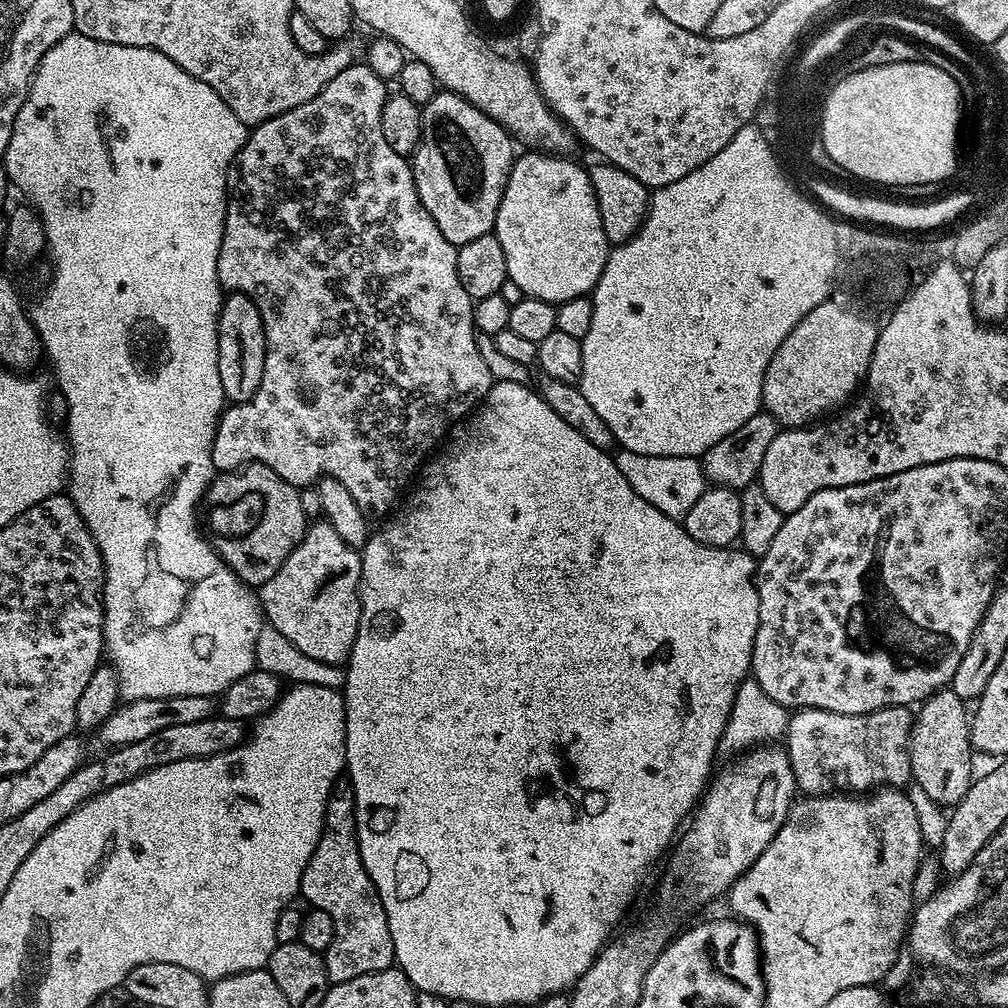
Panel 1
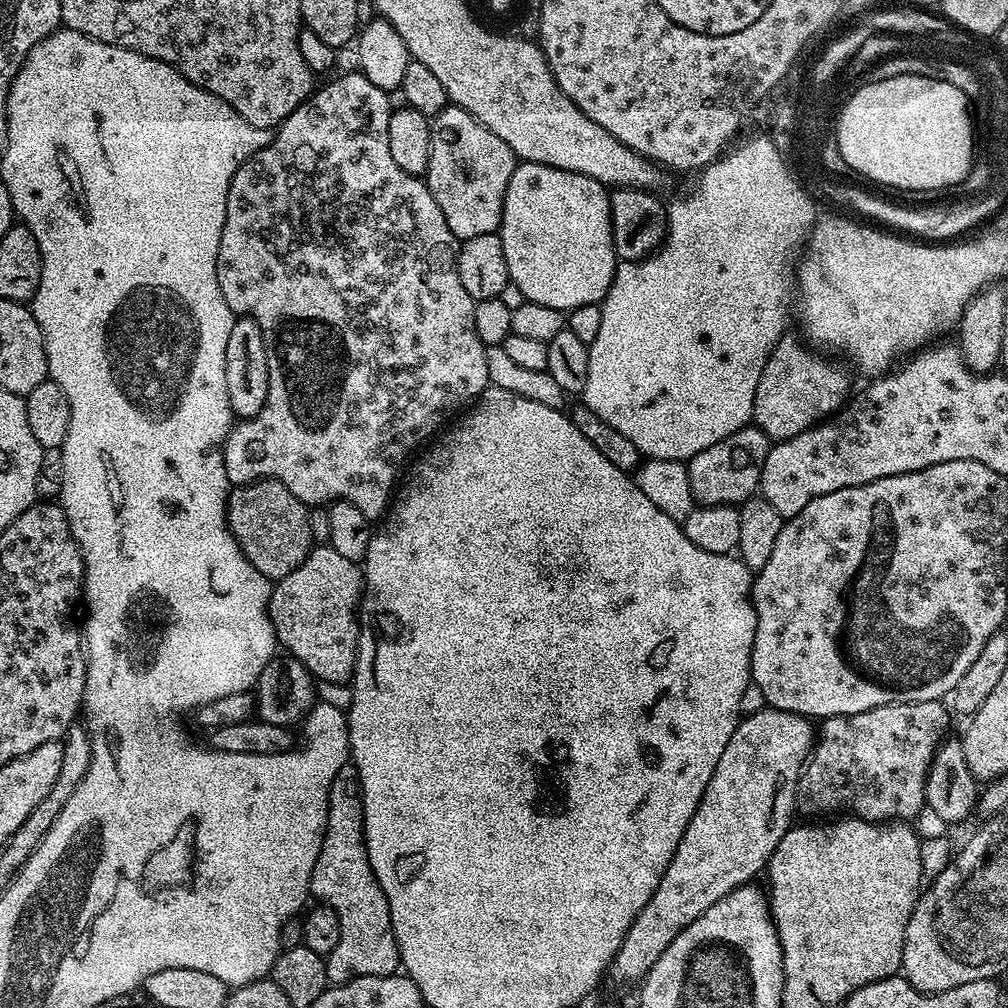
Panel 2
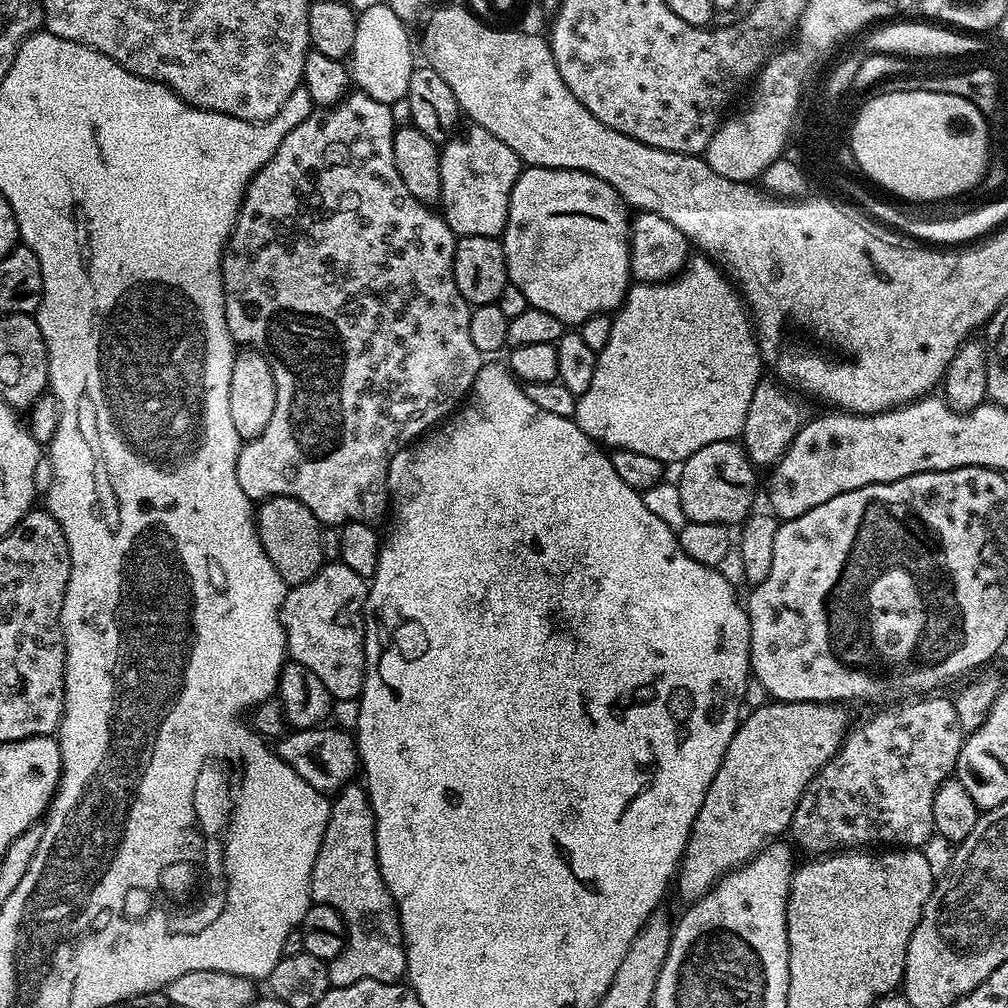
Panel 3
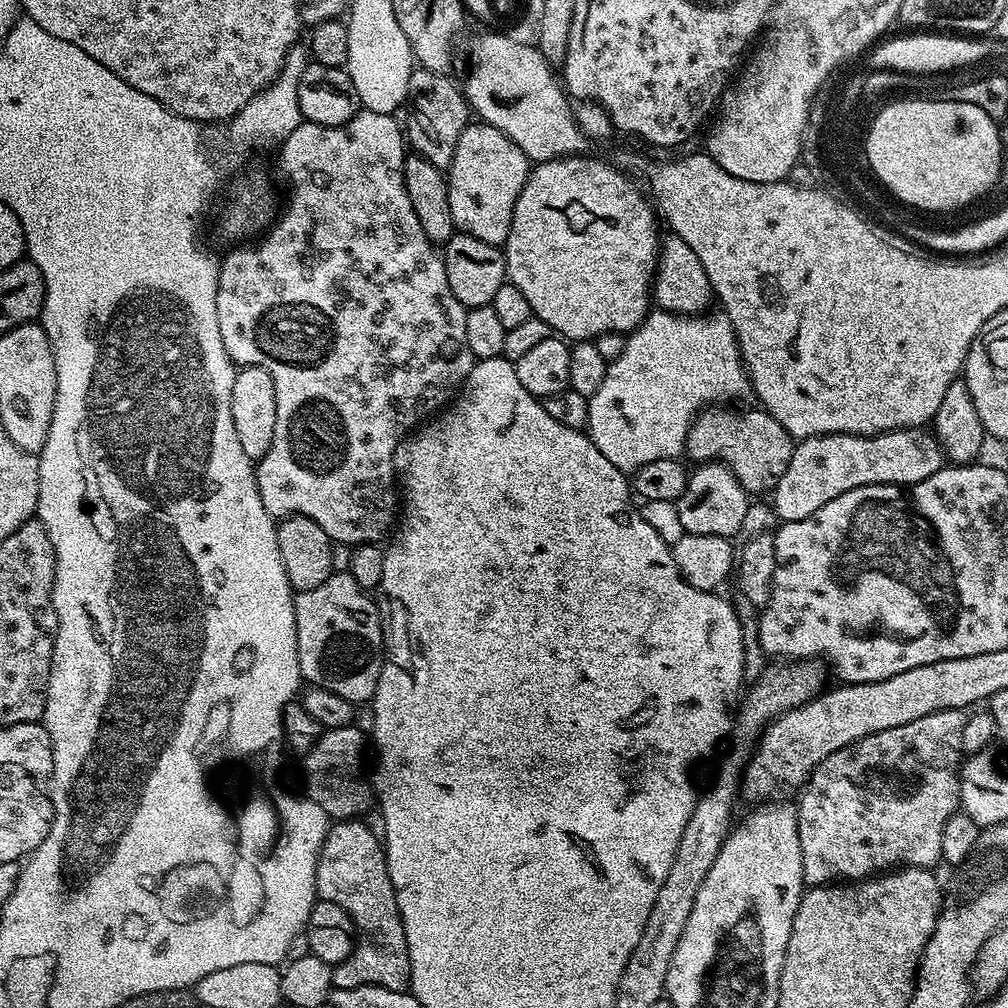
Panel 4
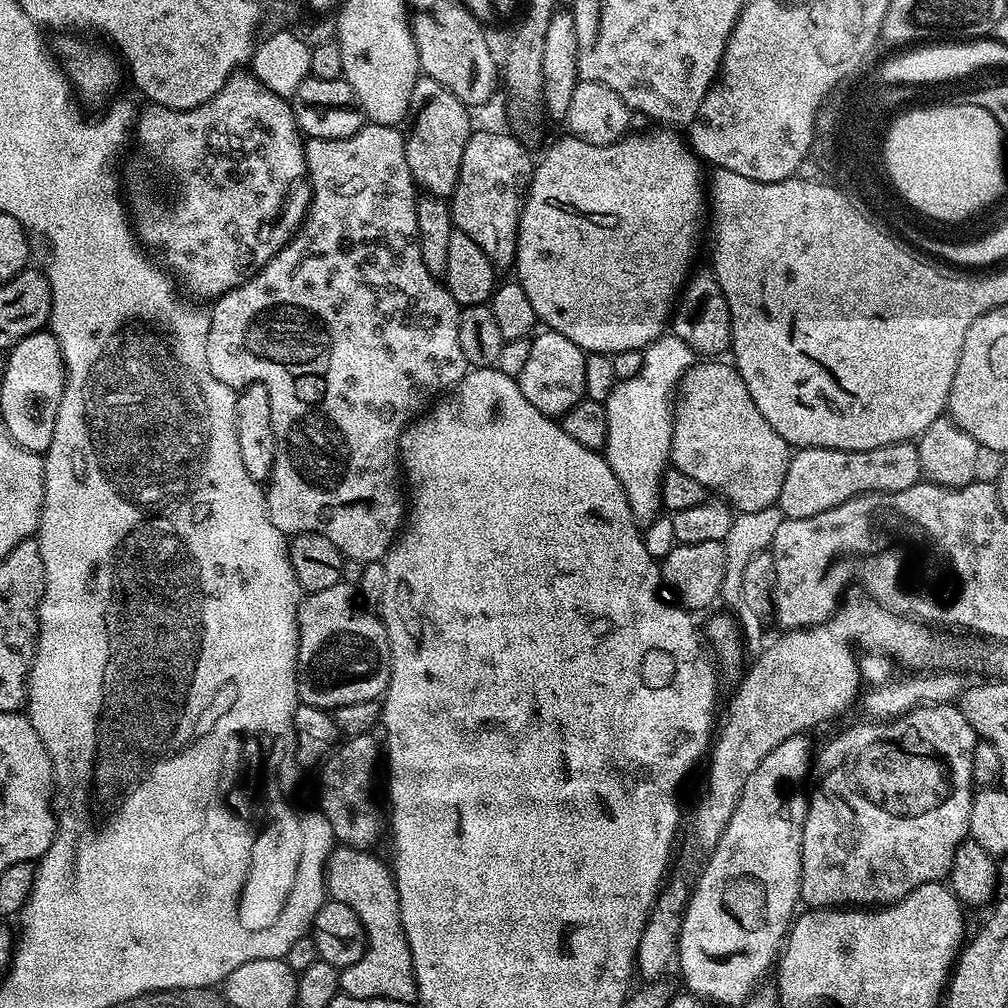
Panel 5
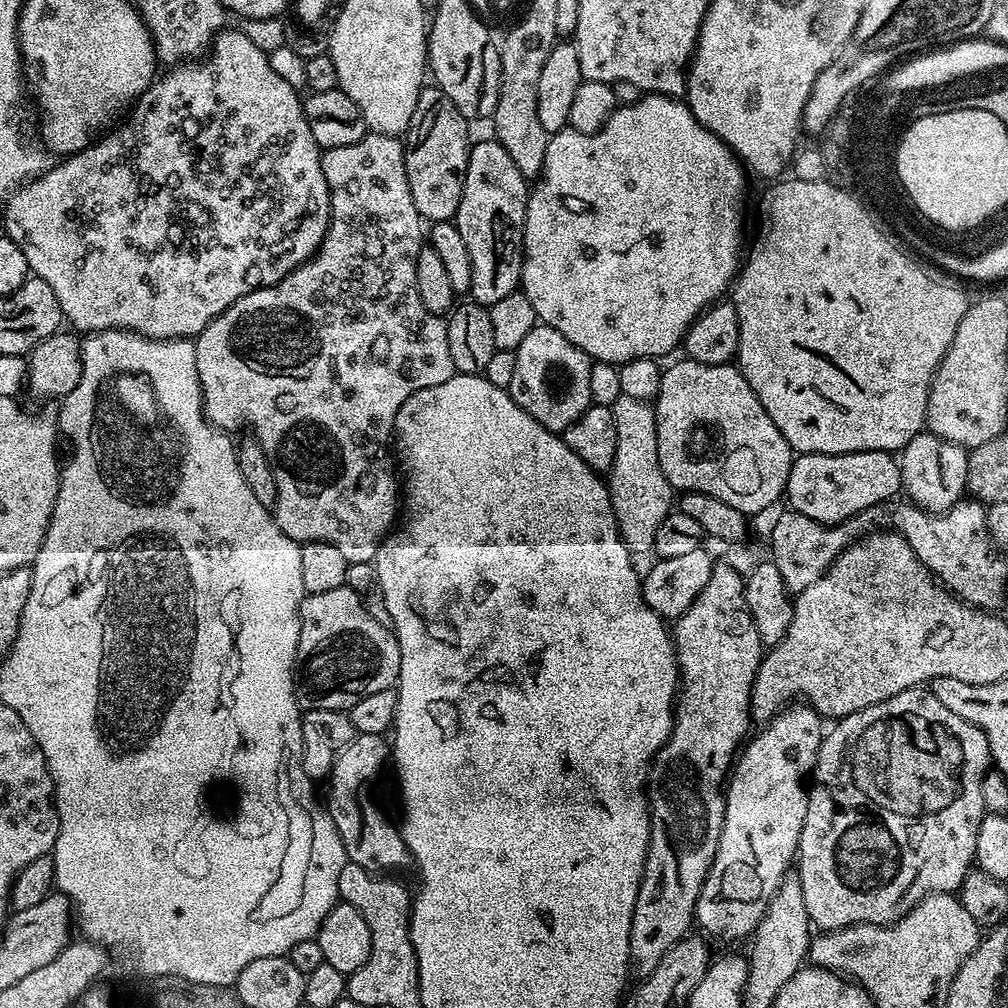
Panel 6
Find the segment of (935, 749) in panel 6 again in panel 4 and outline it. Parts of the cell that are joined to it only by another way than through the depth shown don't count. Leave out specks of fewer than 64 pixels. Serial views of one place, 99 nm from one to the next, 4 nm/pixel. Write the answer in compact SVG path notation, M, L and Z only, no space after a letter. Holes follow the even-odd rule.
M942 710L941 712L935 712L934 714L926 714L926 718L914 718L914 722L906 722L906 726L894 726L894 730L882 730L878 734L870 734L866 738L862 738L858 742L854 742L850 746L846 746L842 750L838 750L834 754L830 754L830 758L826 758L818 765L808 777L806 783L803 785L800 800L796 804L796 817L798 818L798 842L802 846L802 866L804 867L804 882L808 886L823 886L831 884L836 881L855 882L857 880L866 880L870 876L877 874L883 874L889 870L899 870L901 868L927 868L931 869L932 864L940 864L942 852L942 832L946 827L947 820L958 812L960 808L960 765L962 763L963 742L962 732L965 724L965 713L960 710Z

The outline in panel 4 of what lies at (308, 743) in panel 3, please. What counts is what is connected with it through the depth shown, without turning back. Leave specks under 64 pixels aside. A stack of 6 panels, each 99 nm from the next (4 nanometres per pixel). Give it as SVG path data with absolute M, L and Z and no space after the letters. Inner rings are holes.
M349 726L346 728L330 728L321 731L318 742L314 742L314 746L302 758L304 764L304 784L308 787L306 791L307 799L312 800L318 806L322 806L322 810L326 810L326 814L333 821L337 820L354 820L363 817L363 812L373 811L374 808L374 792L364 781L364 740L366 744L366 732L357 726Z

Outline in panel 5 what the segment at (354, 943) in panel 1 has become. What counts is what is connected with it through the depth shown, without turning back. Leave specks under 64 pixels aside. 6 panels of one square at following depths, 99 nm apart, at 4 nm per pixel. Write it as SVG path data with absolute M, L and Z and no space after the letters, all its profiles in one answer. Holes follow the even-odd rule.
M336 846L324 864L324 886L331 899L346 902L346 906L358 914L364 927L364 937L368 939L362 958L358 958L354 966L339 969L341 993L354 998L390 998L415 1005L418 997L414 962L406 930L402 926L393 869L389 865L387 868L372 850Z

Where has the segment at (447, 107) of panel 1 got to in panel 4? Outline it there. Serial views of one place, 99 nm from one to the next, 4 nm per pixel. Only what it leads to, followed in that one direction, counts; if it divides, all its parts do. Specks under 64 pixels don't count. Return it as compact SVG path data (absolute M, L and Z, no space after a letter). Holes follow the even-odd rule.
M470 122L464 127L458 138L452 165L446 169L450 214L454 214L457 229L465 232L467 236L482 238L482 242L487 244L503 246L509 243L514 206L526 186L529 171L528 155L514 142L510 142L510 138L506 138L506 134L502 134L502 130L483 122Z

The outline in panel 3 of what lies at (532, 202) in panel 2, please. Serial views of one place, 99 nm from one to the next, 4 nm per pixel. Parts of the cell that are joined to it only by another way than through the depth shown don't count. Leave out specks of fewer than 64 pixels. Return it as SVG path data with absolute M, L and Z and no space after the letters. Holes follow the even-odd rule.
M525 167L520 177L514 182L514 190L510 194L510 218L506 222L502 233L504 257L508 267L508 279L522 294L526 294L529 305L538 310L546 310L546 314L554 314L565 326L581 326L589 318L600 313L615 313L628 296L628 290L633 283L630 270L630 209L623 198L610 187L602 178L594 178L589 172L566 170L565 168L533 168Z

